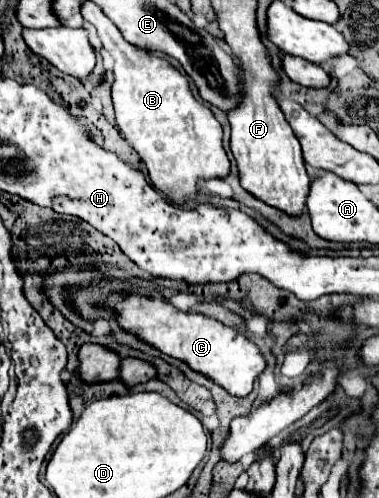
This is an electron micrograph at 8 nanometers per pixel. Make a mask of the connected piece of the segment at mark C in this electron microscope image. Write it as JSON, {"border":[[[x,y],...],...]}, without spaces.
{"border":[[[112,294],[108,306],[114,308],[120,326],[132,334],[138,334],[144,342],[156,346],[168,356],[184,360],[192,370],[198,370],[226,388],[232,396],[246,396],[252,392],[256,376],[264,370],[264,358],[242,332],[228,328],[214,318],[202,314],[180,312],[164,300],[154,300],[146,296],[124,296]]]}

